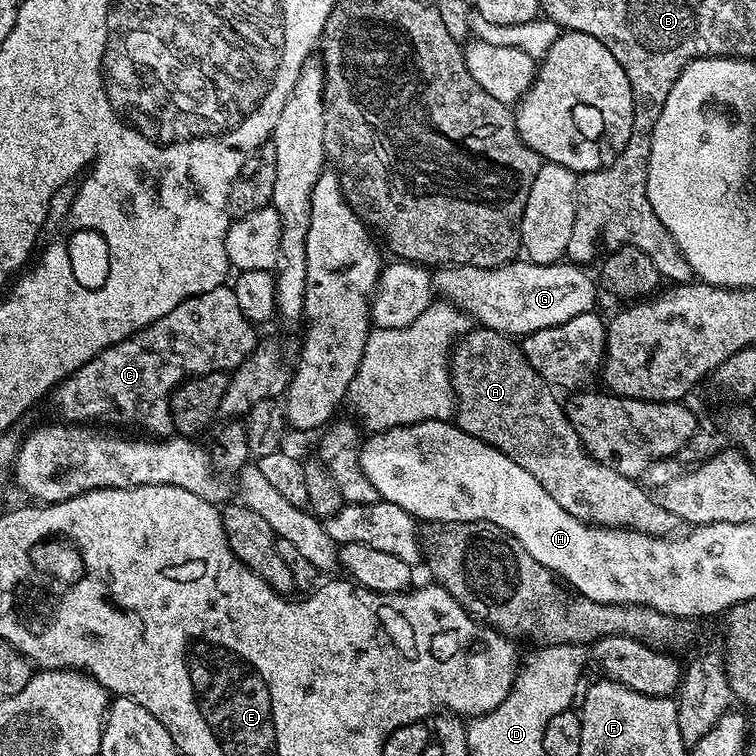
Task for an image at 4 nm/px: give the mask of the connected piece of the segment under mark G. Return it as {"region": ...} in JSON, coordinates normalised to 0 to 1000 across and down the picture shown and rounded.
{"region":[[[684,341],[657,354],[601,349],[575,356],[571,380],[578,393],[619,414],[634,433],[692,447],[706,442],[706,437],[754,426],[763,415],[775,415],[790,406],[790,372],[772,360],[776,358],[771,353],[755,347],[706,349],[697,341]]]}

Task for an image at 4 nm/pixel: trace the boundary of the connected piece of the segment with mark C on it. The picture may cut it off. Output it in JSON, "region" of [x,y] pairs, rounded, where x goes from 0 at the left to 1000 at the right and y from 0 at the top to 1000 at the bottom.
{"region":[[[292,378],[266,392],[246,394],[225,415],[209,421],[198,431],[169,444],[135,464],[119,479],[114,479],[97,497],[87,497],[71,515],[74,524],[74,545],[81,557],[107,563],[159,563],[153,561],[176,561],[187,566],[187,573],[201,579],[221,579],[229,575],[228,521],[234,508],[250,495],[271,492],[302,492],[311,489],[339,464],[341,448],[340,435],[333,425],[320,415],[315,405],[315,394],[310,394],[306,380]]]}

